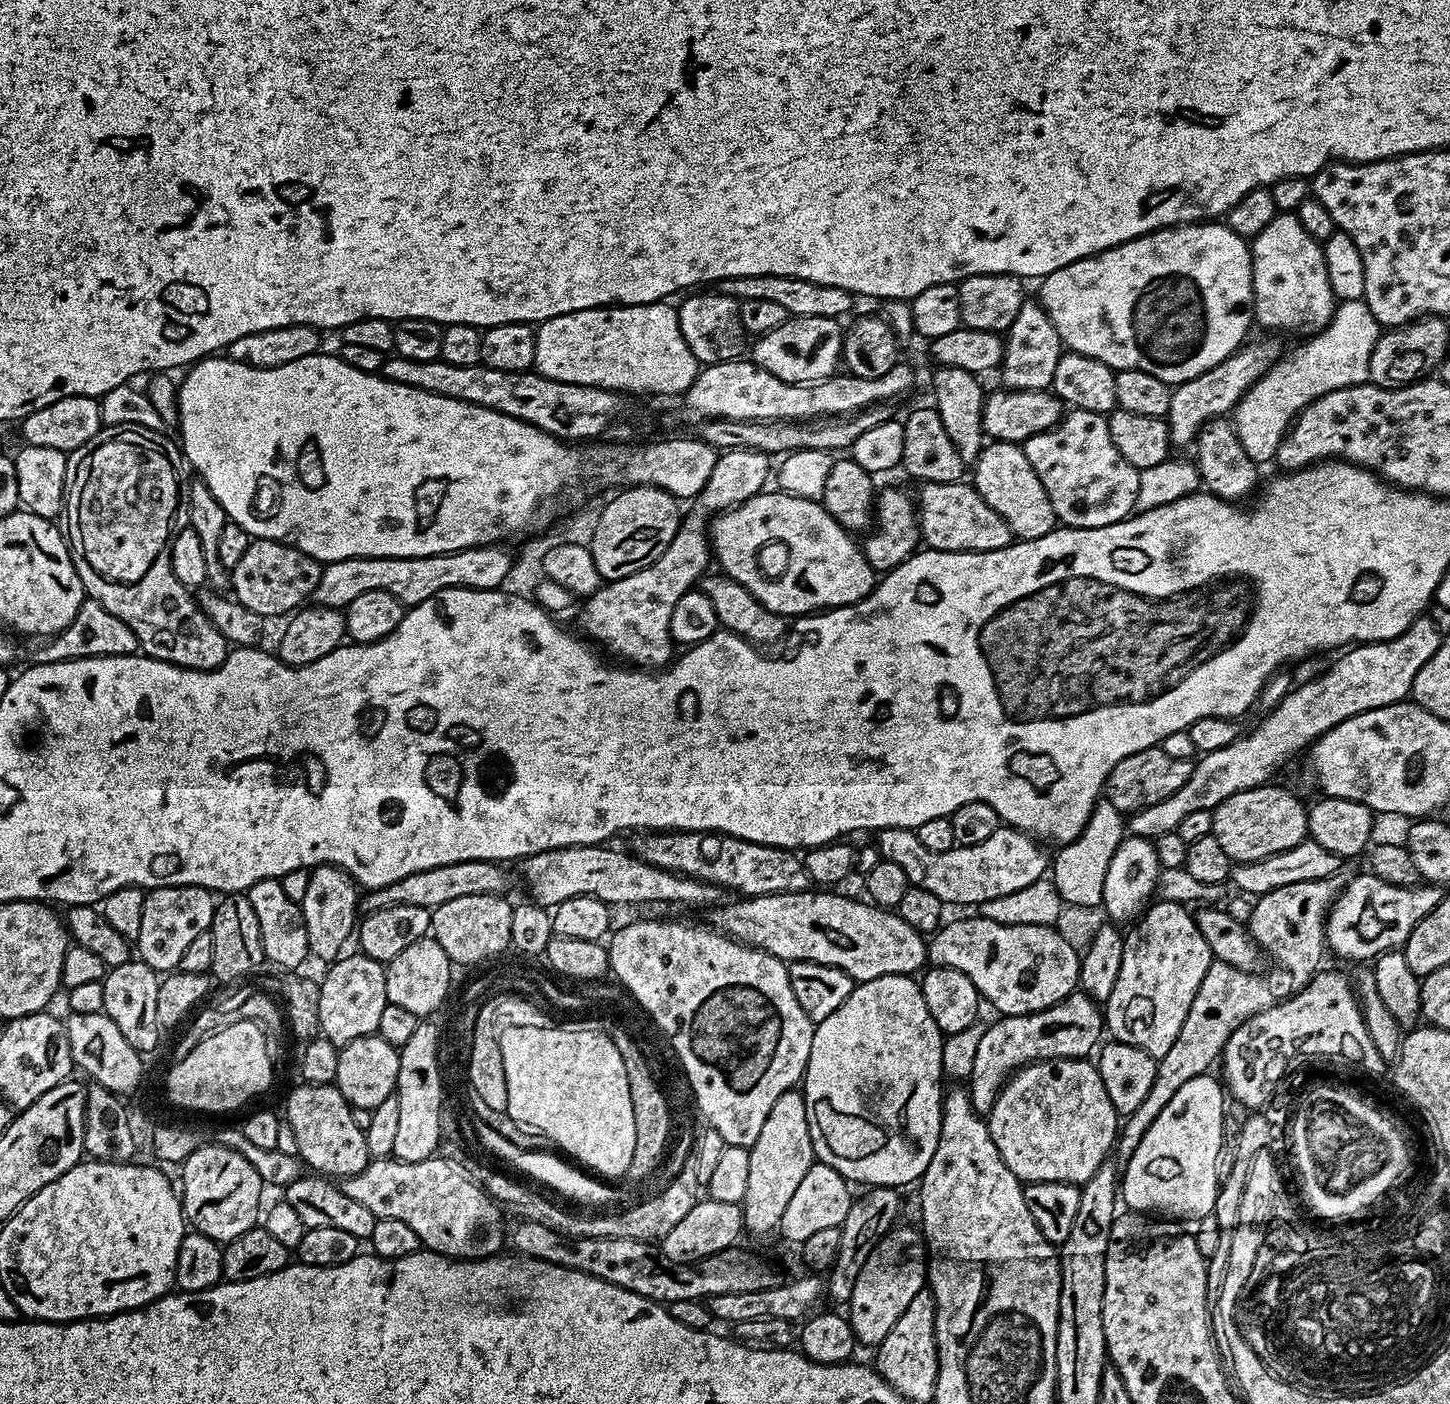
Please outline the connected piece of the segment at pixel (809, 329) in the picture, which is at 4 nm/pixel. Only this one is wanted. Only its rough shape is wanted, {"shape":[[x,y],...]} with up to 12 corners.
{"shape":[[793,316],[756,336],[750,359],[791,384],[842,364],[833,318]]}

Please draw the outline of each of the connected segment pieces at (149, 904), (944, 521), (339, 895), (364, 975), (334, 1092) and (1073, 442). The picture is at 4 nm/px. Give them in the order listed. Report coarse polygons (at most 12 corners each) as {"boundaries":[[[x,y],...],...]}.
{"boundaries":[[[196,884],[151,889],[134,942],[157,974],[179,969],[216,900]],[[968,482],[924,484],[923,543],[985,552],[1010,526]],[[332,864],[311,869],[299,905],[308,951],[335,961],[358,924],[358,885]],[[344,954],[319,981],[320,1035],[375,1036],[385,965]],[[301,1083],[286,1122],[301,1161],[328,1178],[370,1157],[361,1121],[332,1084]],[[1072,410],[1022,445],[1061,525],[1133,515],[1139,471],[1108,416]]]}

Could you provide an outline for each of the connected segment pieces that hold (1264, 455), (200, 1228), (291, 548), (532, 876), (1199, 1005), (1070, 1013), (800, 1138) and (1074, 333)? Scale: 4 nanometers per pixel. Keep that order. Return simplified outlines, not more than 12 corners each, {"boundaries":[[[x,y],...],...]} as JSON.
{"boundaries":[[[1341,300],[1305,348],[1252,384],[1234,427],[1256,465],[1307,404],[1369,383],[1381,331]],[[215,1142],[184,1160],[178,1195],[195,1231],[227,1242],[257,1227],[266,1185]],[[256,538],[230,569],[246,610],[287,617],[318,586],[321,561]],[[604,844],[519,868],[535,903],[721,903],[721,889]],[[1213,959],[1154,1086],[1114,1145],[1126,1162],[1232,1031],[1273,1003],[1267,982]],[[1079,990],[984,1028],[966,1091],[991,1112],[1038,1060],[1091,1057],[1101,1005]],[[803,1091],[748,1149],[745,1229],[775,1233],[816,1160]],[[1158,228],[1054,270],[1065,349],[1169,386],[1254,324],[1252,249]]]}

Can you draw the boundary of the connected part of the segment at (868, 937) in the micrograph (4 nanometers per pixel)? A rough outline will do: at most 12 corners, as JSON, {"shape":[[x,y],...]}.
{"shape":[[836,890],[736,898],[719,927],[856,982],[916,974],[926,940]]}

